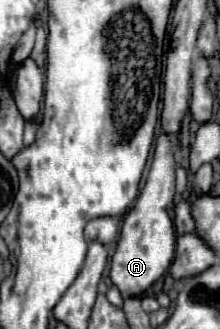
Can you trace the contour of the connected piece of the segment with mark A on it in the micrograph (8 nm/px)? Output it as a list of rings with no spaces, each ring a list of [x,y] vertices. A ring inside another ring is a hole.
[[[160,133],[156,141],[156,151],[154,151],[154,161],[146,179],[144,189],[140,191],[136,205],[130,209],[130,213],[124,219],[122,231],[120,231],[120,241],[116,245],[116,253],[112,257],[112,269],[110,277],[112,283],[120,289],[122,297],[134,297],[142,291],[146,291],[156,279],[160,279],[172,259],[174,259],[174,249],[176,249],[176,235],[172,221],[168,217],[168,203],[174,199],[174,141],[176,137],[170,133]]]

